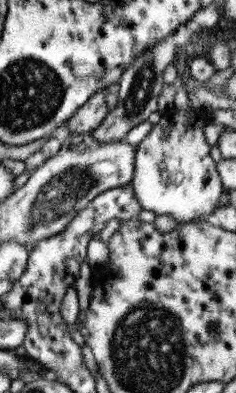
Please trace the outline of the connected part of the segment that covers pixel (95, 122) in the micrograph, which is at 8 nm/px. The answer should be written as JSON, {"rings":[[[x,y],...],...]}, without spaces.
{"rings":[[[111,86],[104,87],[91,95],[91,97],[85,100],[85,103],[75,110],[73,115],[66,119],[66,129],[68,129],[68,135],[71,133],[83,133],[84,131],[90,131],[94,127],[99,125],[102,117],[108,110],[108,105],[104,100],[104,95],[108,92]]]}

